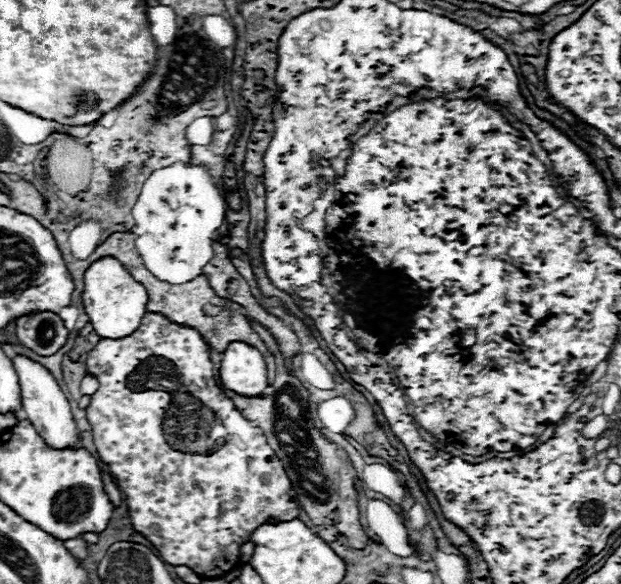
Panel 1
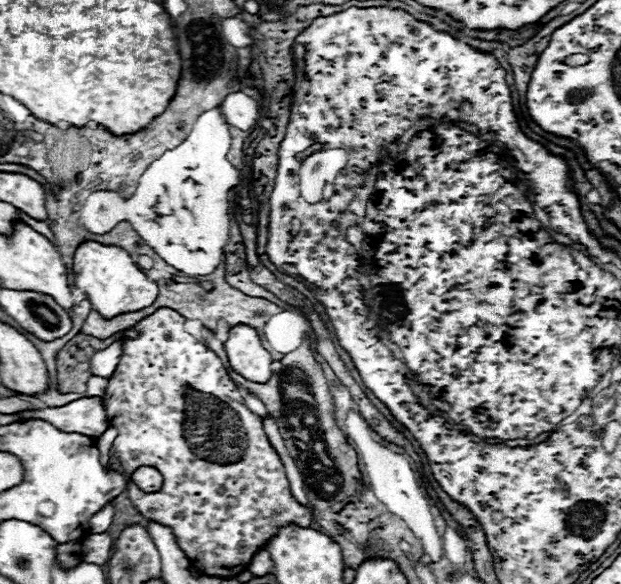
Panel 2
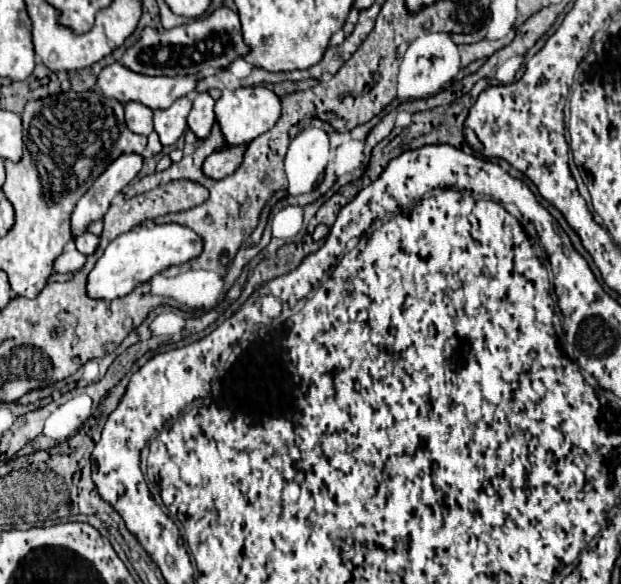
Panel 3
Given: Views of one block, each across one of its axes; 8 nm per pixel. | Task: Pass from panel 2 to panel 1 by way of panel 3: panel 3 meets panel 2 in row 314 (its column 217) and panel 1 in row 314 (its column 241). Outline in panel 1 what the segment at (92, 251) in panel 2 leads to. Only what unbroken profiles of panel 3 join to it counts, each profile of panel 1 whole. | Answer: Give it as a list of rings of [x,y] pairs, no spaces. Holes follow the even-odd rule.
[[[104,256],[92,262],[84,272],[82,304],[86,314],[90,316],[94,332],[100,338],[122,338],[140,326],[140,320],[146,314],[148,292],[140,282],[132,280],[132,274],[116,258]]]

